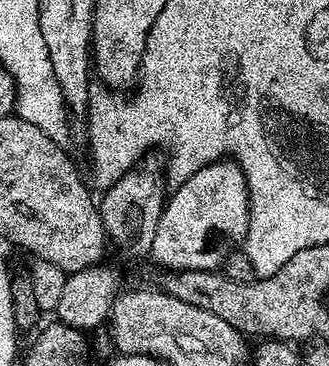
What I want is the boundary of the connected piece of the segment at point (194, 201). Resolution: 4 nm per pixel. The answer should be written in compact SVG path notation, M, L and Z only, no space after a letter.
M231 161L211 163L173 191L160 214L150 259L168 273L217 270L248 232L248 186L242 169Z

